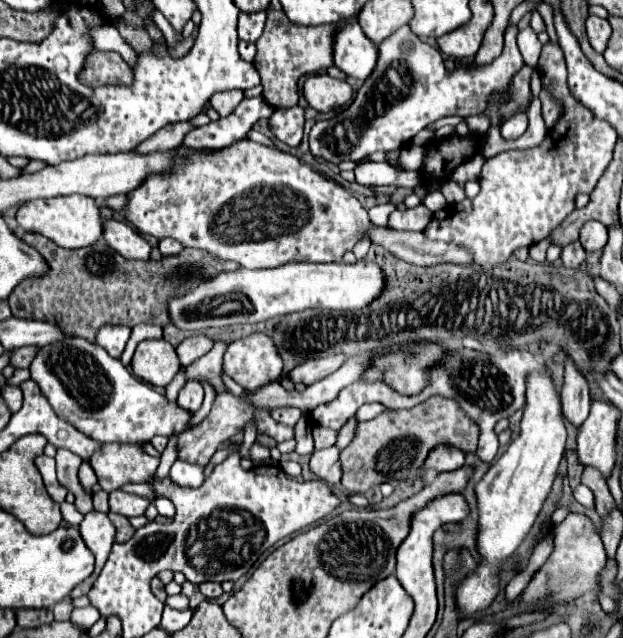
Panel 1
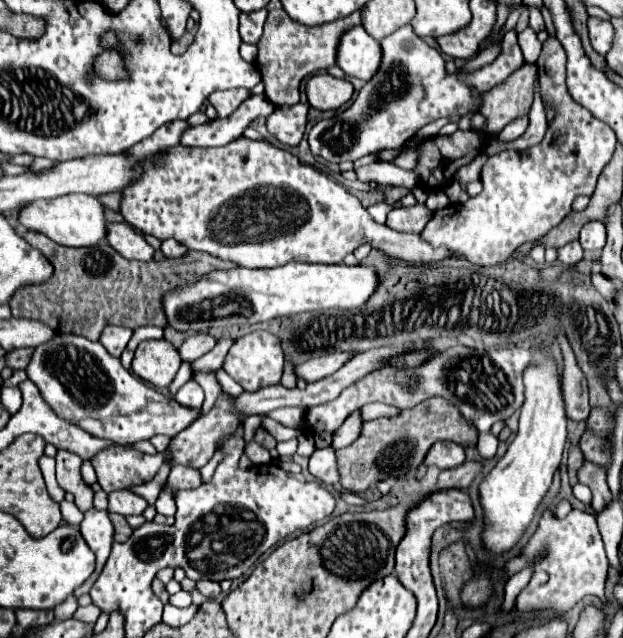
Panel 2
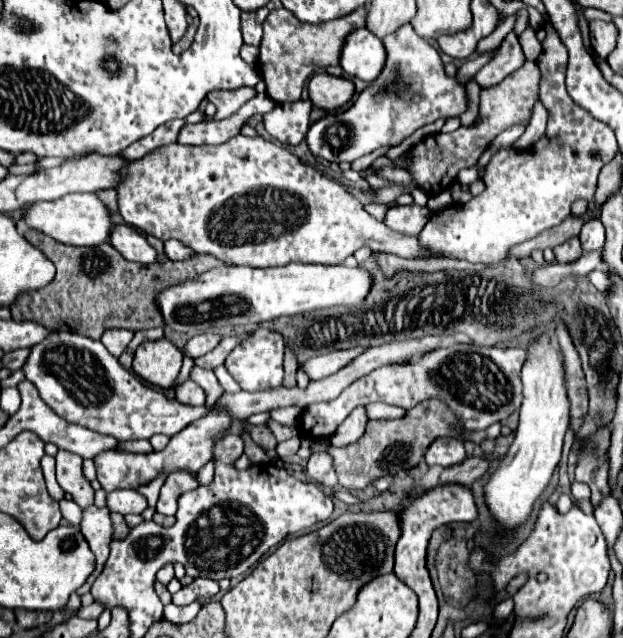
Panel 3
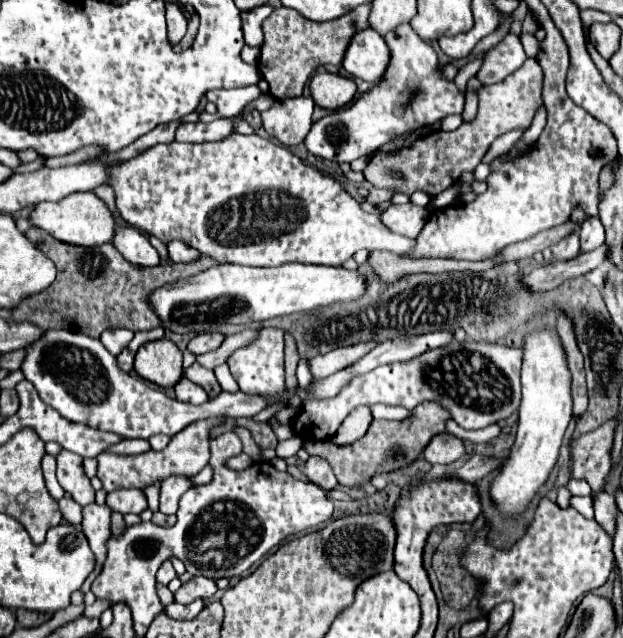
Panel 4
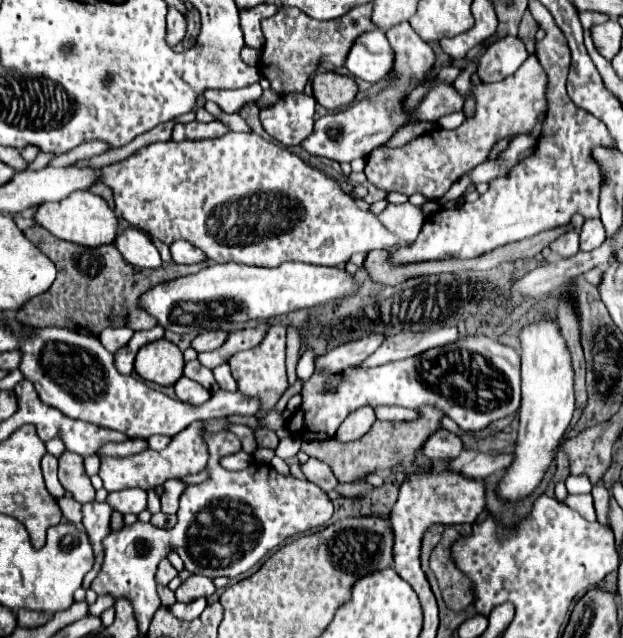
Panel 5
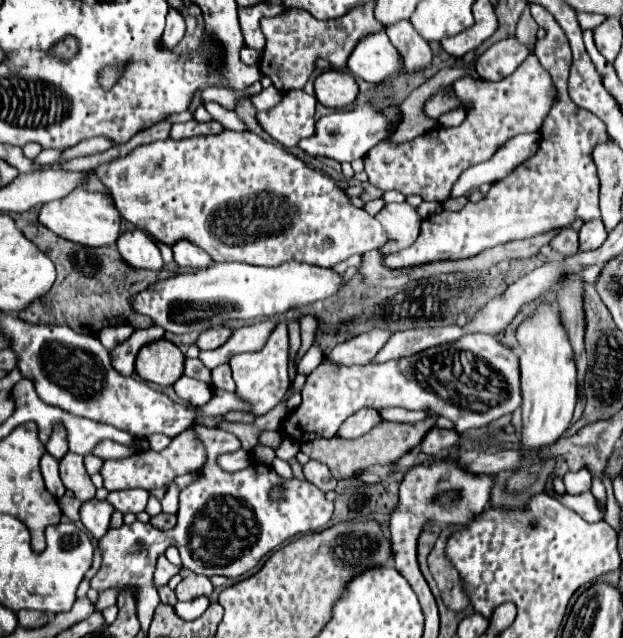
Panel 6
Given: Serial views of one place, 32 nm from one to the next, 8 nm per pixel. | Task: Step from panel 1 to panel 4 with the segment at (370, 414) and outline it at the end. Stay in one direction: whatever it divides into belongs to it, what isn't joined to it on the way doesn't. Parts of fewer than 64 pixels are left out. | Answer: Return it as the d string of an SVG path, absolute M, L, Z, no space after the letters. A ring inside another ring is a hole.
M376 404L372 406L372 416L378 420L406 420L410 418L410 410L406 408L398 408L398 406L384 406L384 404Z

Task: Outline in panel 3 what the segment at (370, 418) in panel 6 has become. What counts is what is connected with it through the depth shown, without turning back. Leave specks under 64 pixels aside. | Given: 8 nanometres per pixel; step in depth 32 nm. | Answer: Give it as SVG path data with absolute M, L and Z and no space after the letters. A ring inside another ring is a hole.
M358 406L336 430L336 434L330 438L330 442L334 446L348 446L352 442L356 442L364 432L366 432L366 424L368 424L368 416L366 416L366 408Z

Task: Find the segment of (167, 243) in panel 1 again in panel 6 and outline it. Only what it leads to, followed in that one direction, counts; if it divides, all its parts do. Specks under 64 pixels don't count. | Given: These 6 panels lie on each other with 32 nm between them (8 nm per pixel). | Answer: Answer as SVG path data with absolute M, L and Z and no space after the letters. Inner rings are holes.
M180 240L176 246L172 246L174 252L174 260L178 266L182 268L196 268L196 270L204 270L210 264L214 264L214 260L196 244L188 242L188 240Z

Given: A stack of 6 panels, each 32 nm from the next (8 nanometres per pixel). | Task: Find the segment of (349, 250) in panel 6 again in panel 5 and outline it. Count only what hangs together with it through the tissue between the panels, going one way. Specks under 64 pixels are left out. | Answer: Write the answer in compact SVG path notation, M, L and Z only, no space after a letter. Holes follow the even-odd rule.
M226 132L220 138L206 140L156 142L100 170L102 182L112 190L116 210L124 220L168 246L176 240L186 240L204 250L214 262L280 266L294 260L316 266L338 266L356 252L404 246L374 214L360 210L336 180L304 164L284 146L268 142L254 132Z

